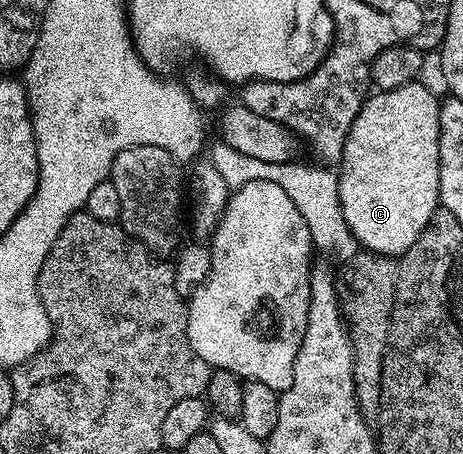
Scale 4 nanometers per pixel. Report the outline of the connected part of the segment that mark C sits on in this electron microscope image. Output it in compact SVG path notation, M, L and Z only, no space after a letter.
M419 81L403 88L377 90L370 93L359 108L359 116L347 132L343 156L337 170L339 200L343 220L364 249L375 254L400 256L419 240L419 232L427 228L427 220L439 208L439 112L441 102Z

